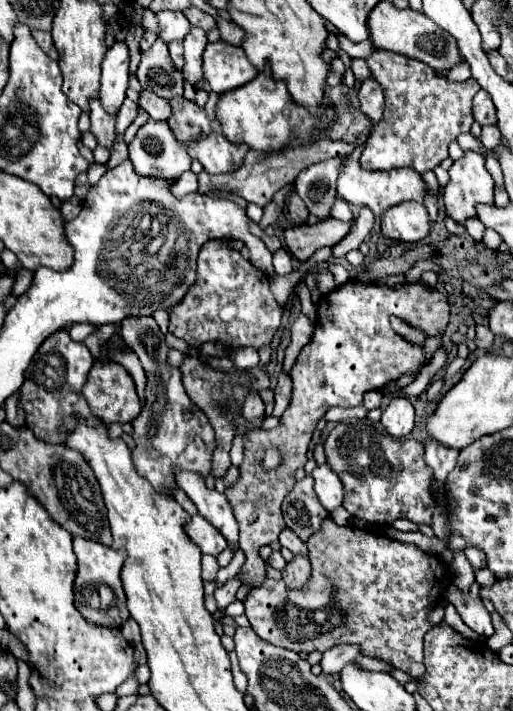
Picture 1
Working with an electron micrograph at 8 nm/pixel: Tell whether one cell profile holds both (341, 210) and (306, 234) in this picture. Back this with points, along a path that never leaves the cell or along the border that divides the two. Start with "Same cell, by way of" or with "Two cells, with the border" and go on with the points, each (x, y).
Two cells, with the border (330, 216), (340, 219), (344, 222), (352, 222)

